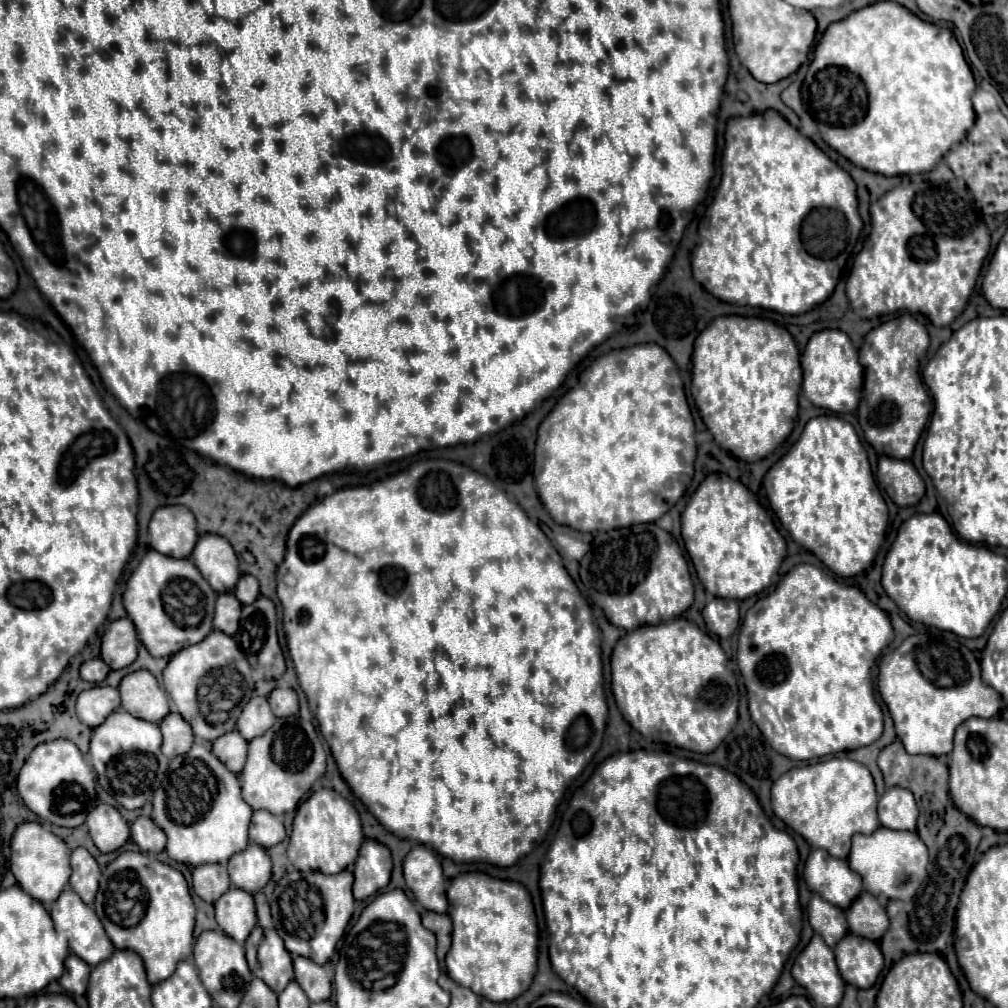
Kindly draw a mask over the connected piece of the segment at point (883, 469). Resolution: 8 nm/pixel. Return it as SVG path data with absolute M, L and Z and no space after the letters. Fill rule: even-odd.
M880 457L876 479L878 485L888 493L888 497L900 507L910 507L920 503L920 499L926 493L924 481L910 461Z

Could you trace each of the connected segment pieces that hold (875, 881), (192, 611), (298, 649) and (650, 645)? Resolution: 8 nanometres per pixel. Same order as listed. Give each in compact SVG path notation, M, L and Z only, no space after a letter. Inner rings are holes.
M886 827L876 829L872 835L854 835L852 851L848 863L858 875L862 875L862 885L872 895L884 895L886 899L910 901L922 881L926 879L928 849L916 833L910 831L890 831Z
M150 549L142 557L138 569L128 579L122 597L128 617L138 627L138 637L152 657L170 657L184 647L204 641L206 635L212 631L216 599L218 595L214 595L214 589L206 583L206 579L202 579L202 575L198 575L198 569L194 567L192 559L170 559L154 549ZM172 579L174 579L174 619L168 615L162 599L162 591Z
M428 459L415 462L412 464L412 468L410 466L404 469L404 472L402 470L396 474L377 480L372 485L340 489L340 491L324 497L320 503L314 503L310 509L306 509L298 517L298 523L294 523L294 527L288 533L288 549L286 549L284 561L276 569L276 583L278 583L278 597L280 597L282 607L284 607L284 631L286 631L286 639L288 639L288 651L290 651L290 657L294 661L300 687L304 689L304 693L308 697L310 711L314 707L314 715L316 715L316 719L320 723L320 731L322 731L326 743L330 745L332 757L334 757L334 761L336 761L342 777L350 785L352 793L378 819L378 823L386 831L394 833L396 837L402 837L402 839L410 839L410 841L428 845L438 855L448 857L448 859L452 859L456 863L490 863L490 865L498 865L498 867L510 867L520 857L528 855L532 851L532 847L538 841L542 841L542 837L546 835L546 831L548 831L548 827L552 823L552 815L556 811L556 805L562 799L566 787L572 783L572 779L578 773L582 773L582 769L586 767L586 763L598 751L598 747L602 743L604 727L606 727L608 707L606 707L606 699L604 699L604 691L602 691L600 633L598 633L598 625L592 619L590 605L582 597L582 593L578 591L578 587L572 581L572 577L568 575L568 571L564 569L562 557L550 547L548 537L542 533L542 529L538 525L534 525L530 521L530 517L518 507L518 503L510 501L507 493L496 485L492 485L484 475L476 473L474 469L466 469L464 465L458 465L454 461Z
M678 617L670 623L662 623L662 625L646 625L646 627L638 627L634 629L632 633L624 635L614 651L612 651L612 691L614 691L614 697L616 697L616 703L618 703L618 709L620 713L624 715L624 719L638 731L642 733L646 739L650 741L656 741L656 743L668 743L668 745L674 745L674 747L680 747L680 749L688 749L688 751L694 751L694 753L712 753L722 741L724 737L734 729L736 721L738 721L738 687L736 687L736 679L734 679L734 673L728 669L728 659L726 659L726 653L722 651L722 647L718 645L716 639L712 639L710 635L702 633L698 625L686 621L684 617Z

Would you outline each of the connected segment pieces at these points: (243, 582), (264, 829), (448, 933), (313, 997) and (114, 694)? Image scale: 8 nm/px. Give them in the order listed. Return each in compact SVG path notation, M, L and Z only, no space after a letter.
M242 575L240 581L238 581L238 587L234 589L234 595L236 599L242 603L242 605L250 605L258 599L260 595L260 585L258 585L258 579L252 577L252 575Z
M254 811L250 823L250 843L268 849L278 845L284 837L286 837L284 823L276 815L270 815L268 811Z
M424 913L422 923L428 931L432 931L438 939L438 959L444 963L444 957L450 949L450 937L452 937L452 921L448 915L438 915L438 913Z
M294 957L294 979L304 989L310 1001L326 1001L332 995L332 981L326 969L312 959Z
M92 687L88 691L82 691L76 701L76 713L84 725L94 729L96 725L102 725L104 719L114 713L120 707L120 693L114 687Z

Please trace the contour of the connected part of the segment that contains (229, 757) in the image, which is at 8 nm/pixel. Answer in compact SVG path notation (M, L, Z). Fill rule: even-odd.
M230 731L222 737L218 737L212 743L212 753L232 771L232 773L240 773L244 763L246 763L246 755L248 755L248 741L242 739L242 735L238 735L238 731Z

